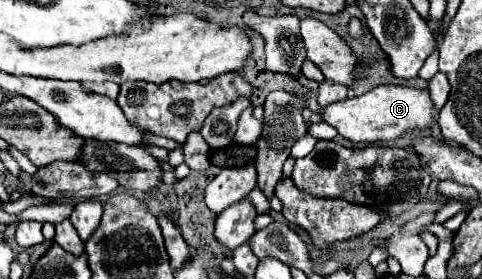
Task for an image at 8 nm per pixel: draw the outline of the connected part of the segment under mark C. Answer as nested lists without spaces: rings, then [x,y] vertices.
[[[377,86],[367,94],[333,102],[321,108],[321,118],[351,142],[387,142],[399,138],[403,132],[425,130],[435,124],[429,92],[405,86]]]

